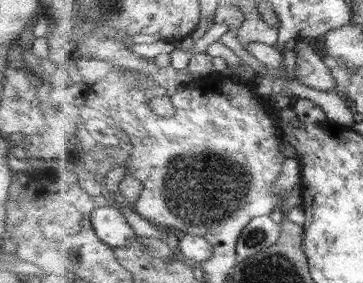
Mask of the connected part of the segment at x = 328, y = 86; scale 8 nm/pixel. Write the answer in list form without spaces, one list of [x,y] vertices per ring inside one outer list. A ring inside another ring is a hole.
[[[297,41],[291,44],[295,47],[297,59],[294,74],[302,84],[328,92],[337,85],[337,80],[322,58],[315,54],[315,47],[308,42]]]

